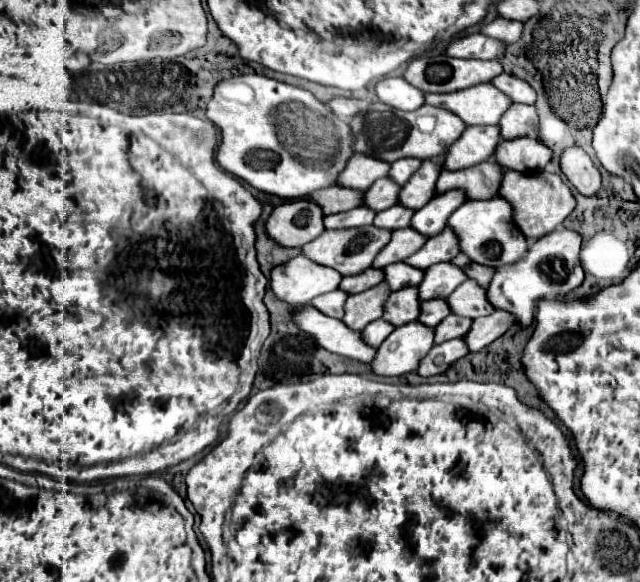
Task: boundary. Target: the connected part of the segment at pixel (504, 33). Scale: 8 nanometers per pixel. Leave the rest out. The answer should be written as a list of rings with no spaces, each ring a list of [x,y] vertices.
[[[496,18],[494,22],[484,24],[480,28],[480,34],[490,36],[490,38],[498,38],[508,46],[508,44],[516,42],[522,36],[522,26],[524,26],[522,22],[510,22],[506,18]]]

